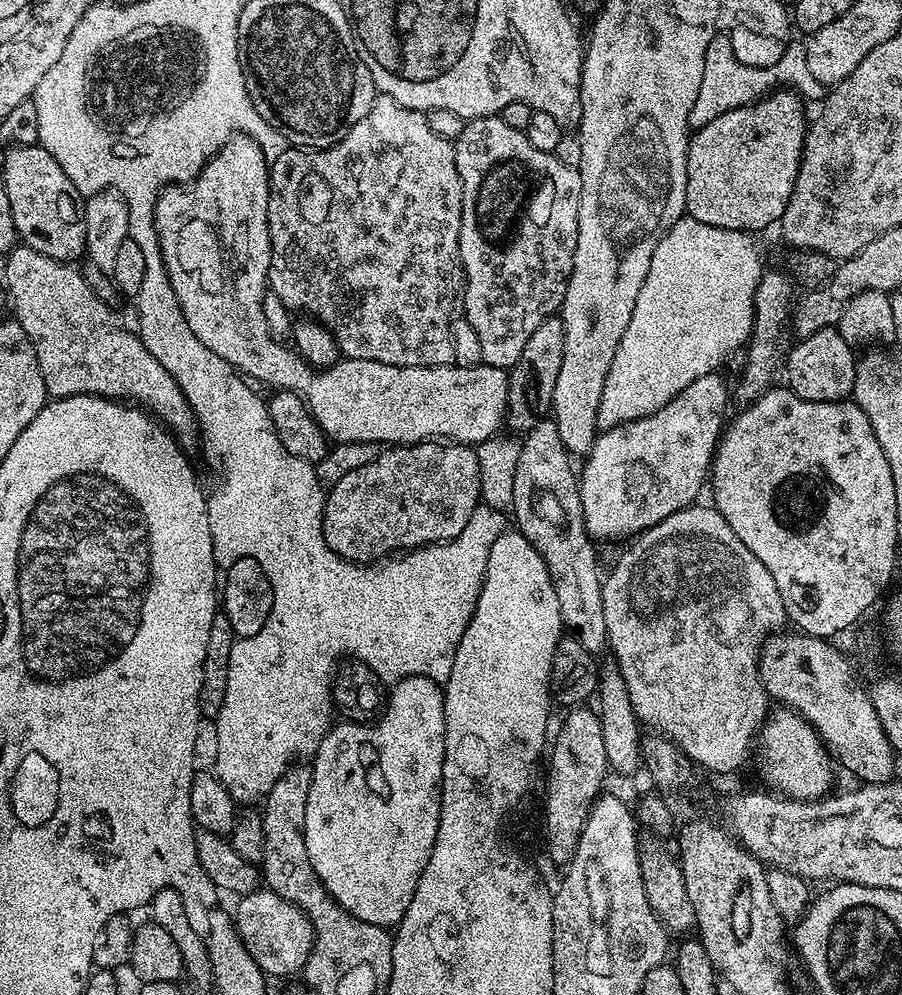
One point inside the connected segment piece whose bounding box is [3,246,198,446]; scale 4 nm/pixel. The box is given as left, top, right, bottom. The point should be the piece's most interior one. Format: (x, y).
(81, 351)

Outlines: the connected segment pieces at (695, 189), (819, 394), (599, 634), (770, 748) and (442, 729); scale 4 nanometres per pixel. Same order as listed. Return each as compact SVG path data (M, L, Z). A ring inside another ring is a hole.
M776 90L754 104L747 104L738 110L730 110L726 114L718 114L718 118L714 118L714 122L706 122L706 126L695 129L688 142L688 157L686 158L686 202L684 206L687 215L692 216L698 222L706 222L706 226L718 226L722 230L738 230L749 234L757 234L756 232L762 231L763 228L768 228L771 224L773 227L780 221L790 202L790 194L794 190L794 182L798 178L800 159L804 156L806 119L804 120L803 102L805 103L795 91Z
M835 327L823 328L814 334L797 339L786 353L787 387L798 398L810 402L834 402L851 397L857 353Z
M555 419L539 420L523 437L520 446L510 516L516 519L515 527L546 562L565 629L574 633L591 656L599 657L600 651L608 648L606 614L602 614L602 572L596 569L597 545L584 525L578 476L574 468L572 472L571 462Z
M780 706L776 712L773 711L765 720L764 725L760 727L758 733L758 752L760 748L760 772L768 779L767 787L775 790L781 797L789 800L819 800L829 795L832 784L833 761L830 759L830 753L824 746L820 735L808 725L799 713L788 706Z
M411 676L405 680L397 680L391 685L386 696L386 707L375 722L358 724L340 722L329 728L318 746L312 766L312 785L310 798L306 798L306 851L310 853L310 866L314 866L314 874L322 878L326 890L354 918L362 922L377 924L379 928L391 929L400 923L406 914L410 902L414 898L414 890L422 878L422 870L434 850L434 842L438 834L440 821L440 779L442 778L442 762L444 761L444 735L446 734L446 718L444 717L444 690L425 676Z

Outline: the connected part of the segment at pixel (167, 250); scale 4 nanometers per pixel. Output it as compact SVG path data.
M237 134L230 137L217 152L212 155L211 160L204 165L200 175L187 186L177 182L164 189L160 197L156 199L156 233L162 250L164 265L170 278L170 286L174 286L174 294L178 294L178 302L182 306L182 312L186 318L190 330L202 342L202 346L210 346L218 358L226 358L237 372L253 381L261 380L264 384L273 384L276 390L287 390L296 392L304 400L309 414L316 419L316 424L323 430L329 441L336 444L344 443L377 443L383 442L388 446L407 446L418 444L425 440L436 440L439 438L444 442L455 442L475 446L484 440L491 440L501 431L504 424L504 411L508 409L508 372L503 368L492 368L486 363L475 364L472 368L458 368L455 366L441 366L439 368L403 368L402 366L390 366L382 362L370 362L369 360L349 360L347 358L337 359L336 363L329 368L314 368L301 358L295 347L286 345L277 337L273 336L270 326L266 322L264 313L264 301L269 291L268 271L272 261L272 247L270 246L270 230L268 229L268 203L270 202L270 161L264 156L264 152L258 146L258 142L252 136Z

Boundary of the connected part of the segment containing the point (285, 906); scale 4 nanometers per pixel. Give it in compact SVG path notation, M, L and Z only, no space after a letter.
M267 890L251 892L235 902L234 923L238 934L265 977L288 976L291 972L299 973L304 969L316 936L312 933L310 918L303 910L286 898Z

